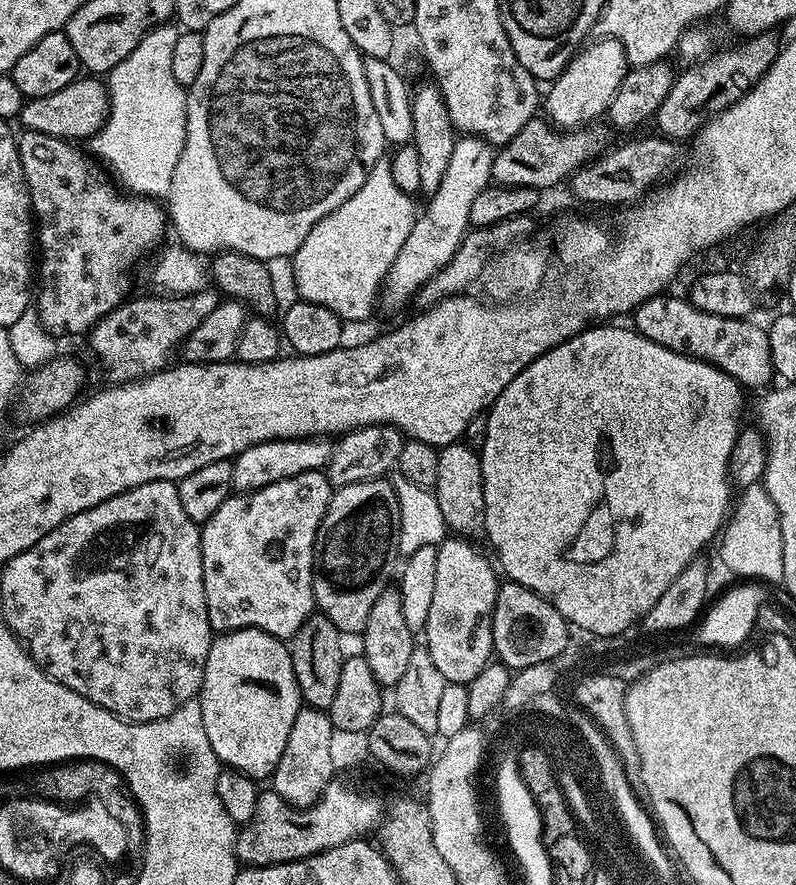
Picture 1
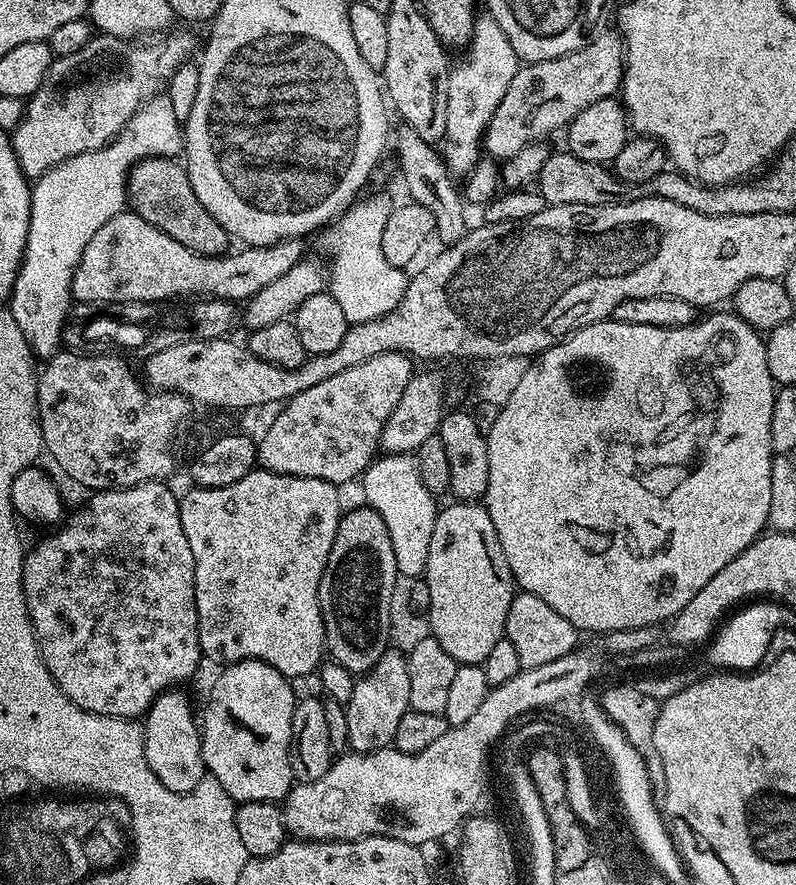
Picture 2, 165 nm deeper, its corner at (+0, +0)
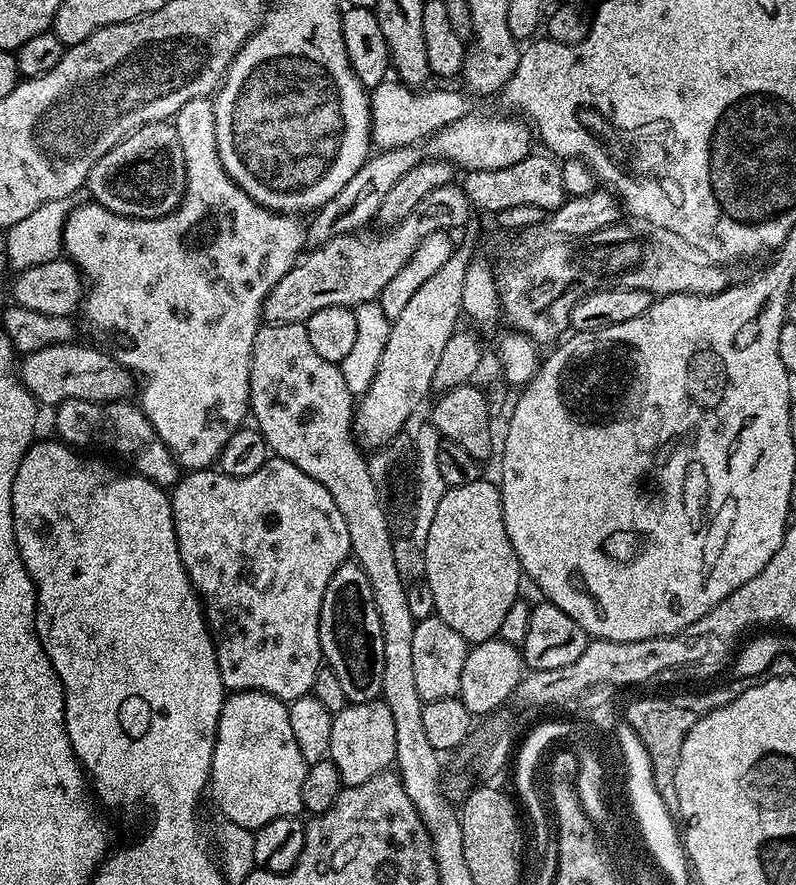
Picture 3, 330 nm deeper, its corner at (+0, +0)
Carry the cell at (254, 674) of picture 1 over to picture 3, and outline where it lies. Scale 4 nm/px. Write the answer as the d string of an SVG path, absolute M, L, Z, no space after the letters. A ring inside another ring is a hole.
M254 691L232 692L225 699L216 727L216 745L212 751L210 792L216 795L216 804L227 823L255 830L266 826L266 822L274 822L274 818L296 816L304 808L302 782L308 773L308 766L290 730L288 704L285 701L271 696L269 692Z

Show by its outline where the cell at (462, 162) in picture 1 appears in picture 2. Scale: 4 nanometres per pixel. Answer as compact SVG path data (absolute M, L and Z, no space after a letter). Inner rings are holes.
M487 14L477 15L476 25L472 31L468 64L455 65L449 74L449 98L446 105L446 130L442 144L443 161L448 170L457 177L468 175L479 160L482 159L484 133L488 123L494 118L494 110L498 110L498 102L502 102L502 94L506 94L506 86L514 78L518 61L506 34L502 34L502 26L494 22Z

